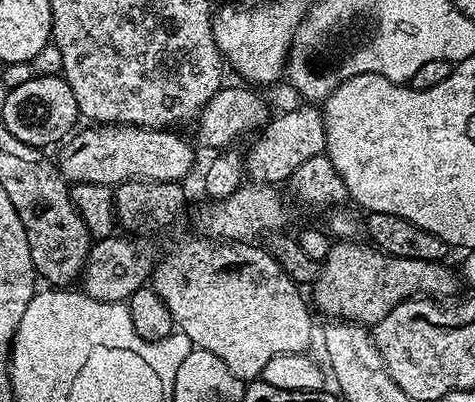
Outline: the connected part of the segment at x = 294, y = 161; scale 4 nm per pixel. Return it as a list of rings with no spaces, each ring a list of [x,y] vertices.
[[[301,105],[293,112],[276,114],[267,126],[258,132],[255,144],[245,151],[245,171],[254,182],[283,185],[309,157],[324,154],[327,149],[323,113],[318,106]]]

